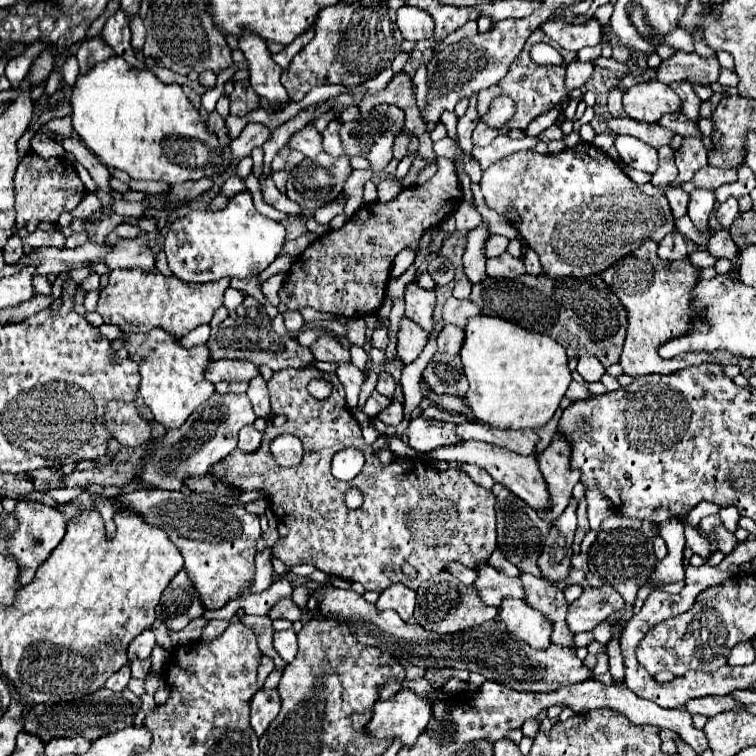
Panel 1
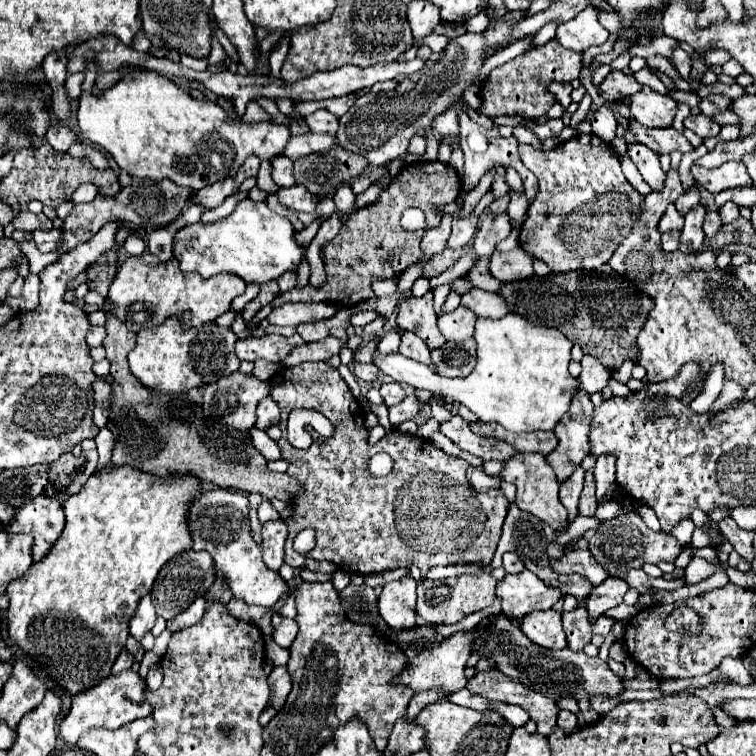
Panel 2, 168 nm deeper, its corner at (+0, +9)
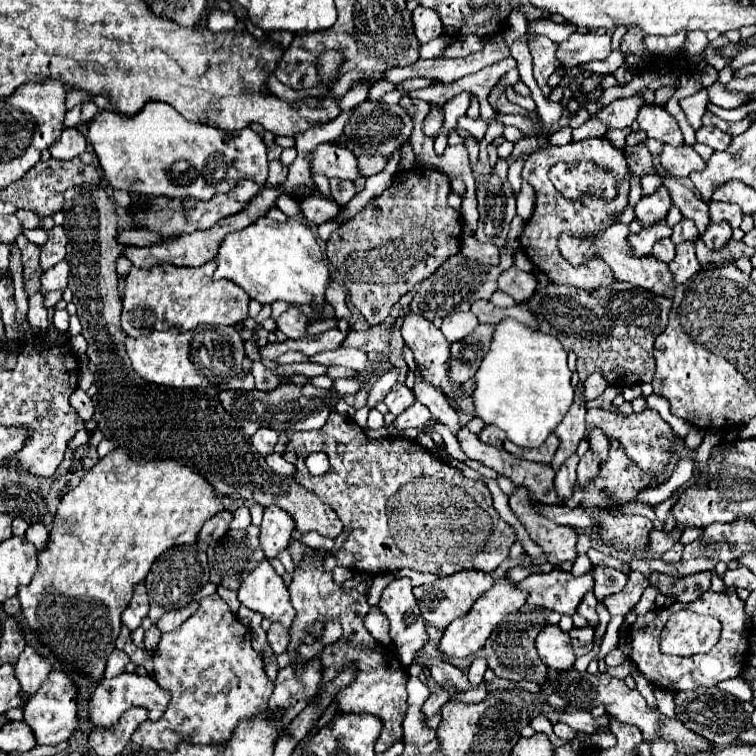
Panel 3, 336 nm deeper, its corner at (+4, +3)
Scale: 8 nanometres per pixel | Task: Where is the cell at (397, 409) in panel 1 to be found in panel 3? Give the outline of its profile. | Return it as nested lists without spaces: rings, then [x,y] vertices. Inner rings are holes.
[[[414,403],[410,409],[406,409],[402,415],[396,417],[396,429],[404,431],[408,427],[416,427],[416,429],[424,429],[430,423],[432,415],[430,411],[422,405],[422,403]]]

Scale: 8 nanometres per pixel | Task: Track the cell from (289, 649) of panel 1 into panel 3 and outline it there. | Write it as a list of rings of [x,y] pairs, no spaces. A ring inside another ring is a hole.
[[[272,623],[270,629],[268,629],[268,643],[274,651],[274,655],[280,655],[288,649],[288,643],[290,643],[290,633],[286,627],[282,627],[280,623]]]

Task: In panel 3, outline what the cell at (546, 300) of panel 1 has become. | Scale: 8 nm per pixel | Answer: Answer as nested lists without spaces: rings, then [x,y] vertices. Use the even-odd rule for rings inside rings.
[[[624,281],[592,293],[550,283],[546,289],[540,287],[528,305],[538,317],[538,329],[558,337],[566,351],[576,353],[580,381],[586,381],[592,373],[602,373],[610,385],[620,389],[652,381],[656,367],[654,339],[666,329],[672,299]]]

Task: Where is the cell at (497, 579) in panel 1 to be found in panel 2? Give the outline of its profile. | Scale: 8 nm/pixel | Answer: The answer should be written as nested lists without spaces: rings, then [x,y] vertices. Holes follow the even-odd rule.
[[[528,569],[518,575],[506,575],[496,585],[496,597],[500,597],[506,617],[524,617],[536,609],[550,609],[562,595],[560,589],[548,587]]]

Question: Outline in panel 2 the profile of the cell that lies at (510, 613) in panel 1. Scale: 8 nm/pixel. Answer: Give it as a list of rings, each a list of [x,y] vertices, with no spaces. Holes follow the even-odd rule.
[[[556,609],[534,611],[534,613],[524,615],[520,619],[520,629],[532,643],[536,643],[540,647],[548,647],[548,649],[566,647],[560,613]]]

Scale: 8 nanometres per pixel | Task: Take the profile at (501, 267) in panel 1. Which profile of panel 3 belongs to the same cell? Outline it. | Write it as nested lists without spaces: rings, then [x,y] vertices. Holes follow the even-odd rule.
[[[516,267],[504,271],[498,279],[500,291],[508,293],[516,303],[524,303],[538,289],[538,281],[532,273],[524,273]]]

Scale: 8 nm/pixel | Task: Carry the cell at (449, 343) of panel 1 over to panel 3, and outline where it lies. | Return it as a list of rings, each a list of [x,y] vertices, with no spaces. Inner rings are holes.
[[[466,311],[466,313],[452,313],[448,315],[444,321],[442,321],[442,333],[444,337],[454,343],[454,341],[460,341],[464,339],[466,335],[470,335],[470,331],[474,331],[474,327],[478,325],[478,319],[472,311]]]

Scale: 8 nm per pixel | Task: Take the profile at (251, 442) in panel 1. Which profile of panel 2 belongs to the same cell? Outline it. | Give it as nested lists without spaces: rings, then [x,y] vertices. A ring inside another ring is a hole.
[[[258,427],[250,429],[250,441],[254,441],[254,447],[268,459],[268,461],[276,461],[280,459],[280,449],[278,445]]]

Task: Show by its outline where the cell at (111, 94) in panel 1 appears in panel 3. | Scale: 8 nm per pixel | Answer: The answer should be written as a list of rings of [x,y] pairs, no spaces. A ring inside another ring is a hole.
[[[146,103],[144,109],[134,117],[124,117],[118,113],[100,113],[88,125],[88,139],[100,161],[100,169],[106,181],[114,189],[124,189],[128,193],[164,195],[164,197],[196,197],[202,201],[212,199],[216,193],[232,191],[240,179],[252,179],[260,185],[268,179],[268,159],[266,145],[260,135],[252,129],[242,129],[228,133],[202,123],[192,123],[184,119],[174,107],[166,103]]]

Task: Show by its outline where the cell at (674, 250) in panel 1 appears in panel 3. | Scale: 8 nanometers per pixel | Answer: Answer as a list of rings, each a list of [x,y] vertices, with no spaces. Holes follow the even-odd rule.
[[[662,239],[654,245],[654,251],[652,255],[658,259],[658,261],[664,261],[664,263],[670,263],[670,259],[674,259],[674,253],[676,253],[676,247],[670,239]]]

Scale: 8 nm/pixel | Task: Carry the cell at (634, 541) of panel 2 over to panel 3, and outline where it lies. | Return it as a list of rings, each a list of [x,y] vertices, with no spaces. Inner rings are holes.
[[[652,529],[650,531],[650,545],[648,545],[648,551],[652,553],[652,555],[662,555],[662,553],[666,553],[668,549],[672,549],[674,547],[674,543],[676,541],[680,541],[680,535],[682,535],[682,531],[656,531],[656,529]]]

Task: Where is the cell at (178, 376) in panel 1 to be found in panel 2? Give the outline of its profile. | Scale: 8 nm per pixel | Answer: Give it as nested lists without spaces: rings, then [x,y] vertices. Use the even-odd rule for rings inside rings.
[[[170,317],[162,325],[156,325],[154,329],[138,331],[136,347],[128,355],[128,363],[130,371],[152,393],[162,395],[186,393],[194,387],[200,389],[208,383],[218,381],[224,375],[238,371],[240,361],[234,353],[234,343],[236,335],[232,333],[230,327],[222,329],[214,323],[206,323],[202,327],[184,329],[176,317]]]

